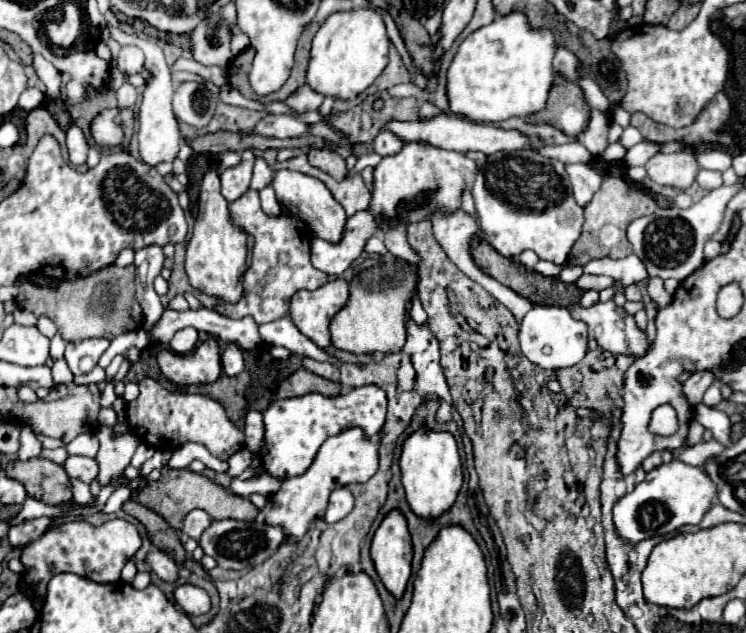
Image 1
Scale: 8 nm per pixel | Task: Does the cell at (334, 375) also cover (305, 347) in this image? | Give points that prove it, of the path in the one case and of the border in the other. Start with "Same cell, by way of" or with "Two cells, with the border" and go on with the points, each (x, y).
Two cells, with the border (300, 359), (304, 357), (309, 357), (310, 359), (315, 359), (316, 361), (333, 363), (338, 365)

